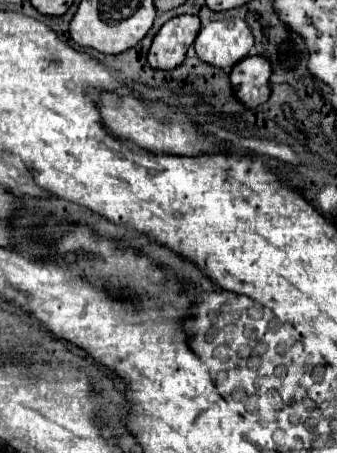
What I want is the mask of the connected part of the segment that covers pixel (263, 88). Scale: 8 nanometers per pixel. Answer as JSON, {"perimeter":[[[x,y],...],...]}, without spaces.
{"perimeter":[[[260,55],[246,57],[236,63],[230,71],[230,83],[236,99],[248,109],[266,103],[270,97],[270,73],[270,63]]]}

